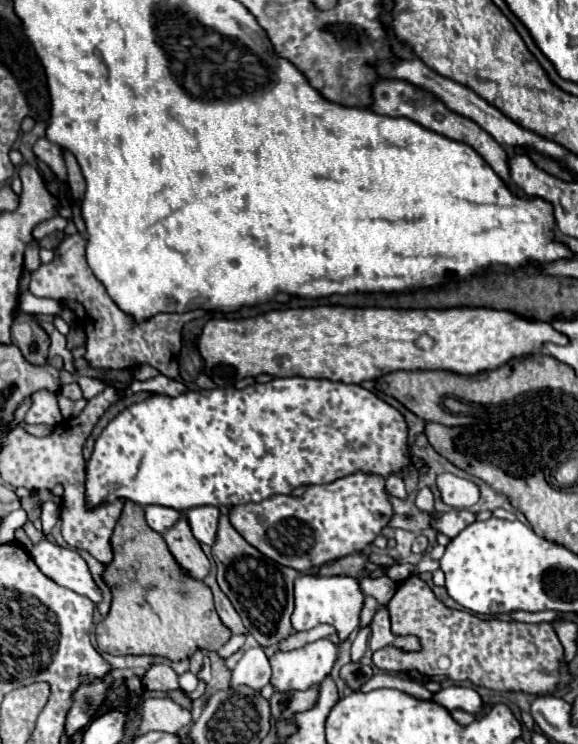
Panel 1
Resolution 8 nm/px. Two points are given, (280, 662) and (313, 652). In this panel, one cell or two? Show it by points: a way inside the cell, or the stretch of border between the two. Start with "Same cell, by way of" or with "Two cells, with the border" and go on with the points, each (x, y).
Same cell, by way of (313, 653)

